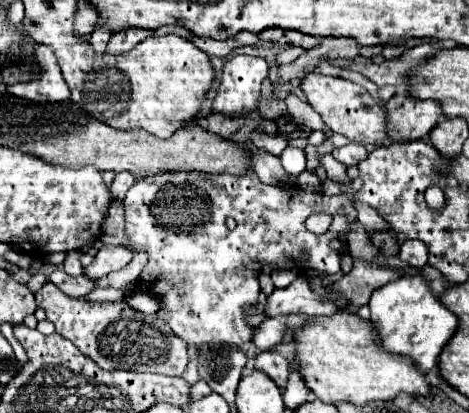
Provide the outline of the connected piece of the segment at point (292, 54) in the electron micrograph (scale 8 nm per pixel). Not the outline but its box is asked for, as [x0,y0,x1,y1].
[276,47,305,65]

